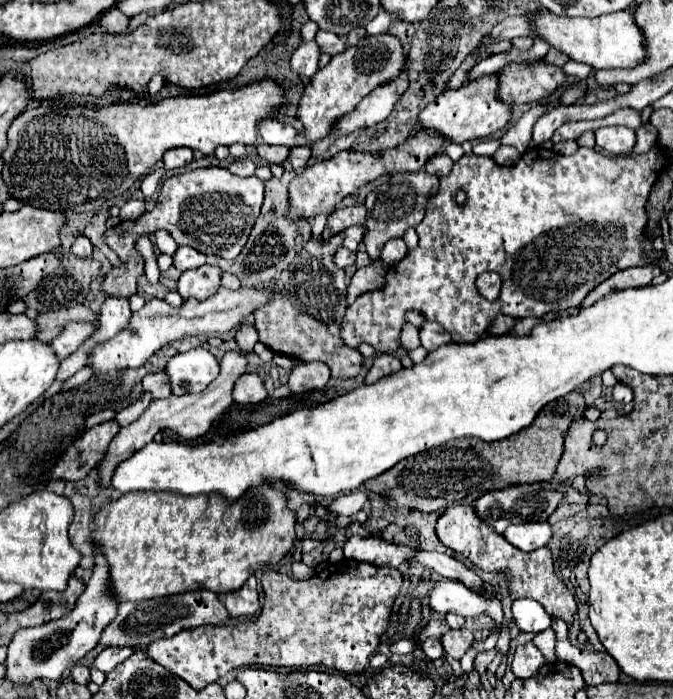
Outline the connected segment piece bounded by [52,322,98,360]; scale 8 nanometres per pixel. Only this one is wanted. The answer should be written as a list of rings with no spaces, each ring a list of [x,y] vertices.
[[[68,322],[64,330],[52,340],[52,348],[62,360],[72,352],[76,352],[96,330],[98,330],[98,322]]]

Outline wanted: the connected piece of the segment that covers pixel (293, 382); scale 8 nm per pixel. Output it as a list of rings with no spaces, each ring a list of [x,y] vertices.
[[[298,362],[288,378],[288,386],[292,394],[302,394],[310,390],[322,390],[330,380],[330,372],[326,364],[320,362]]]

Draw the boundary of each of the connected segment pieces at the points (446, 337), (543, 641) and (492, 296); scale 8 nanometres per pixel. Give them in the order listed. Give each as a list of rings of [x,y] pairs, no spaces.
[[[424,322],[422,324],[422,328],[420,328],[420,342],[422,342],[422,346],[428,350],[428,352],[432,352],[432,350],[436,350],[438,346],[442,346],[444,342],[448,344],[452,338],[450,338],[450,334],[440,326],[440,324],[436,324],[436,322]]]
[[[552,628],[542,630],[540,634],[536,634],[534,644],[536,644],[536,648],[544,654],[544,658],[546,658],[548,662],[552,662],[552,660],[554,660],[554,644],[556,644],[556,634],[554,634],[554,630],[552,630]]]
[[[484,272],[476,278],[476,288],[486,300],[498,300],[496,296],[500,294],[500,276],[494,272]]]

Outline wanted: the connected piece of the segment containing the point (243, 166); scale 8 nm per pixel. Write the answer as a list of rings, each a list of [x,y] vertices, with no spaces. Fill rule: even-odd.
[[[242,158],[242,160],[234,160],[234,162],[230,164],[230,168],[228,168],[228,170],[230,170],[232,174],[240,176],[240,178],[246,178],[246,176],[252,176],[252,174],[254,174],[256,166],[254,166],[254,162],[250,162],[250,160]]]

